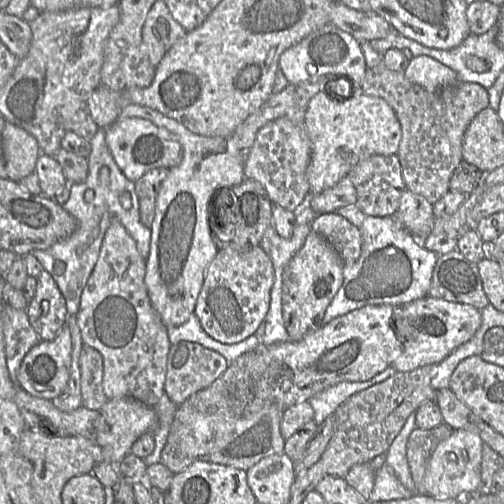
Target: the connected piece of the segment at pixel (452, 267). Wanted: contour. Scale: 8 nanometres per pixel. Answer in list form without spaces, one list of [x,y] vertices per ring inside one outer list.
[[[456,249],[439,255],[432,272],[428,295],[468,304],[480,311],[489,304],[477,264],[468,261]]]

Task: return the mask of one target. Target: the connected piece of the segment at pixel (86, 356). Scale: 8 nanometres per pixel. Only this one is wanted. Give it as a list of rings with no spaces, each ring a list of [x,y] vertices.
[[[83,345],[79,357],[82,406],[99,410],[107,402],[103,391],[103,359],[94,348]]]

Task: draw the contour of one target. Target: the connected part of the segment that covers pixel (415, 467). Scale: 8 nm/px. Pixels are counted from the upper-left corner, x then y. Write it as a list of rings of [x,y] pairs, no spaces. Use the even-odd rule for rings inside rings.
[[[442,423],[432,429],[415,428],[407,442],[407,461],[415,483],[416,493],[423,493],[423,478],[430,458],[440,442],[447,439],[453,429]]]

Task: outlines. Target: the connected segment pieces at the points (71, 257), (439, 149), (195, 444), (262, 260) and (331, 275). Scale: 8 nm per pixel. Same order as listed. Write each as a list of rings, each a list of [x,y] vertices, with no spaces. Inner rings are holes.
[[[99,128],[90,140],[91,151],[87,157],[88,174],[84,182],[71,183],[67,201],[61,205],[77,221],[76,230],[67,238],[56,242],[45,250],[34,250],[31,254],[41,263],[55,280],[63,294],[68,316],[76,315],[80,306],[82,291],[97,262],[104,234],[113,218],[116,218],[126,229],[136,243],[140,255],[146,259],[150,252],[151,230],[140,220],[139,201],[134,182],[130,181],[115,163],[106,143],[106,129]],[[106,166],[109,168],[109,193],[106,201],[100,201],[100,188],[96,188],[99,171]],[[122,192],[131,195],[131,208],[124,209],[119,196]]]
[[[381,60],[373,68],[366,67],[360,90],[384,99],[395,112],[402,130],[396,155],[406,189],[435,204],[450,190],[451,176],[463,160],[462,146],[467,127],[480,111],[489,107],[487,89],[478,83],[460,81],[437,91],[428,91],[409,81],[404,72],[388,69]]]
[[[229,363],[226,371],[211,385],[190,395],[177,406],[160,462],[174,474],[183,471],[197,460],[247,471],[266,457],[284,454],[285,439],[280,430],[284,411],[273,402],[255,400],[244,409],[242,415],[237,415],[229,406],[229,397],[232,395],[234,398],[234,366]]]
[[[261,245],[242,249],[219,248],[205,271],[194,315],[213,339],[225,344],[241,342],[255,334],[264,322],[273,283],[273,263]]]
[[[310,230],[282,277],[282,314],[290,340],[299,341],[323,324],[325,311],[343,283],[343,268],[344,263],[332,245]]]

